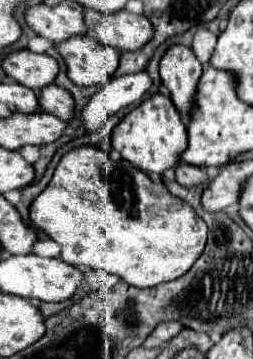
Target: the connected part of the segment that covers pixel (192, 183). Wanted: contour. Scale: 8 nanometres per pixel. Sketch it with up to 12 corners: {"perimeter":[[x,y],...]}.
{"perimeter":[[176,165],[176,181],[182,187],[208,185],[206,169]]}

